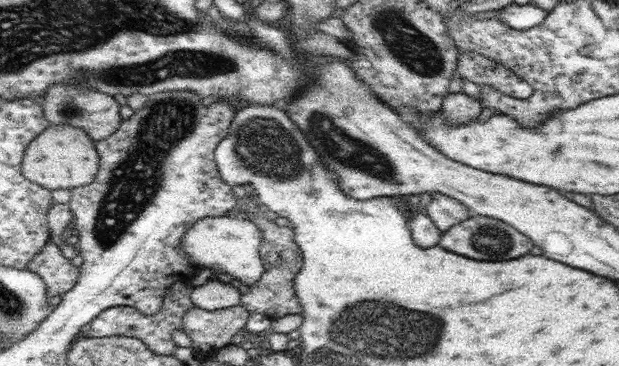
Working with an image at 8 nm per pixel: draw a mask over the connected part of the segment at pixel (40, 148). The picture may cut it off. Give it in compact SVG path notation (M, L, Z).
M70 124L50 125L34 140L24 152L21 164L22 174L30 182L48 190L68 190L90 184L98 174L99 154L95 141L88 132Z

